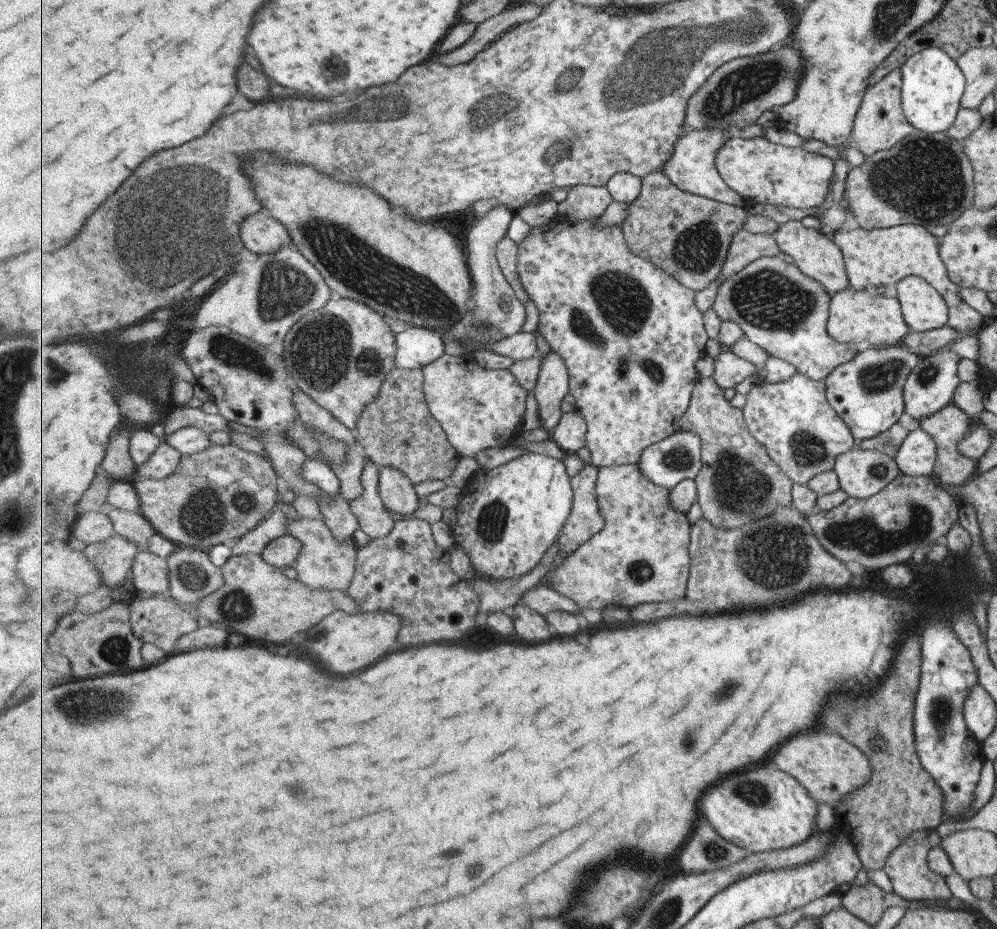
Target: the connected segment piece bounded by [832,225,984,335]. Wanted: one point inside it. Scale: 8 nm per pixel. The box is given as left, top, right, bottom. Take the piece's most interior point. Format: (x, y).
(879, 257)

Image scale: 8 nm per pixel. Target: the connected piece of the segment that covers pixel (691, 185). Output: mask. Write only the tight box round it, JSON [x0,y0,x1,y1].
[664,129,751,208]

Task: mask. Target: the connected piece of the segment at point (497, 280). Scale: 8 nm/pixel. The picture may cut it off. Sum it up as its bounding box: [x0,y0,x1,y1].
[465,204,527,337]

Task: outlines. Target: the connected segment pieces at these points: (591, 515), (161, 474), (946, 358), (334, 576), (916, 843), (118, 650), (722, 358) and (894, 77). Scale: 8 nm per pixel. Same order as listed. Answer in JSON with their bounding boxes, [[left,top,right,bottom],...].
[[558,463,605,557],[137,443,183,480],[901,348,960,421],[287,516,359,592],[882,829,951,901],[45,602,147,679],[714,348,761,390],[849,65,915,157]]

